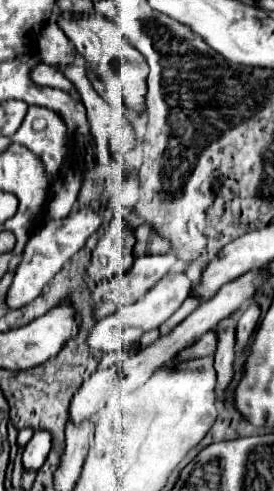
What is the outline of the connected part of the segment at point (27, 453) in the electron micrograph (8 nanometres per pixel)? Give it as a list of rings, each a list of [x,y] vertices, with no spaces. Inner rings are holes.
[[[35,432],[31,436],[31,440],[25,444],[25,450],[23,450],[23,456],[21,456],[21,462],[23,462],[23,468],[27,472],[31,470],[39,470],[45,462],[49,454],[49,432]]]

